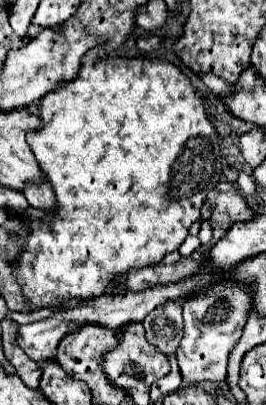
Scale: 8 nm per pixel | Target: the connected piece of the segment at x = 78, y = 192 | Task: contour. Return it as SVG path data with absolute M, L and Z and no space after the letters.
M96 49L88 51L82 59L82 69L78 73L78 79L72 83L58 87L44 95L40 103L40 117L44 121L44 127L40 131L30 131L28 133L28 145L38 159L40 167L50 179L50 185L56 193L58 199L58 217L52 223L42 223L42 221L24 221L24 225L30 227L30 237L26 241L26 253L20 255L18 263L18 283L22 285L22 291L26 299L32 303L32 309L48 307L48 305L62 305L64 301L72 297L94 297L102 293L124 293L124 287L118 287L114 279L122 273L126 273L130 267L146 267L146 265L156 265L160 259L176 251L180 243L186 239L188 229L194 221L200 219L200 209L204 203L204 197L208 191L222 179L222 157L220 157L220 145L218 145L218 133L214 125L210 123L206 115L206 105L204 99L196 95L196 89L190 81L190 77L178 69L170 61L162 59L148 59L148 57L122 57L118 67L112 67L110 59L100 59Z

